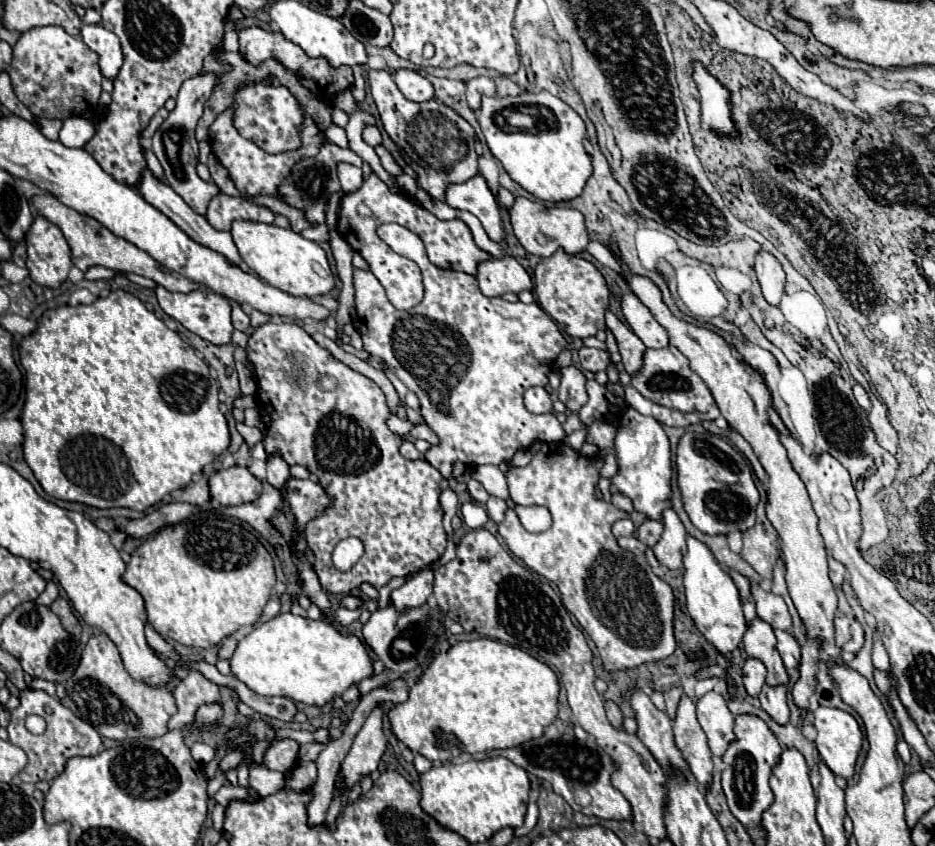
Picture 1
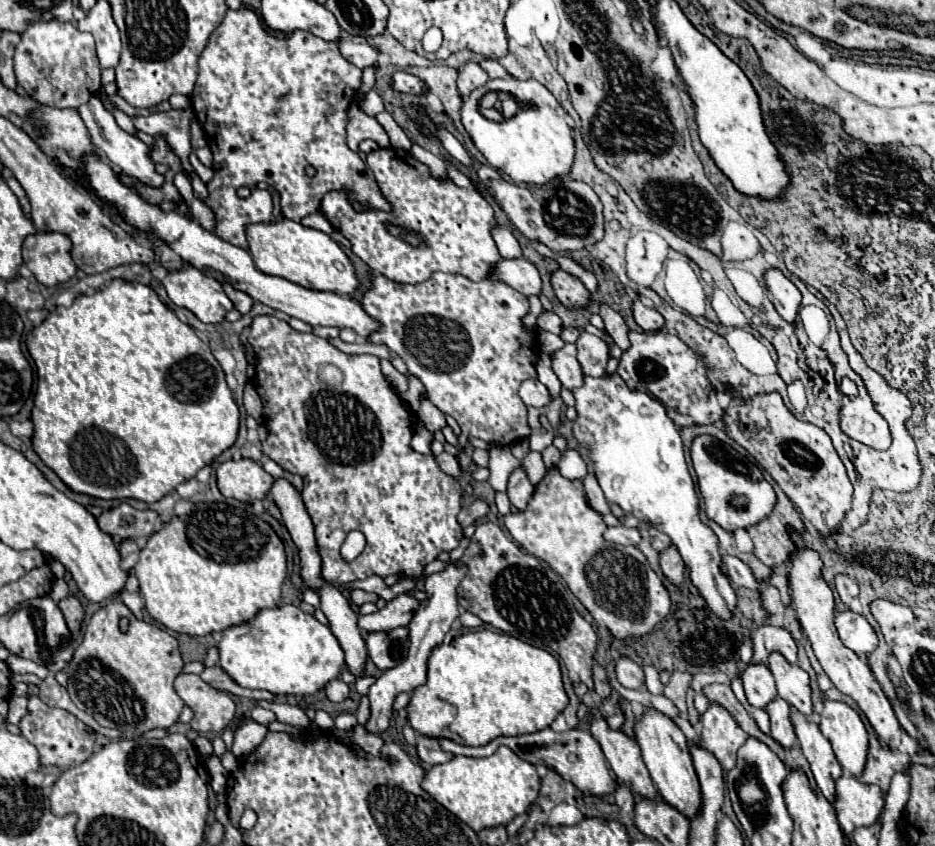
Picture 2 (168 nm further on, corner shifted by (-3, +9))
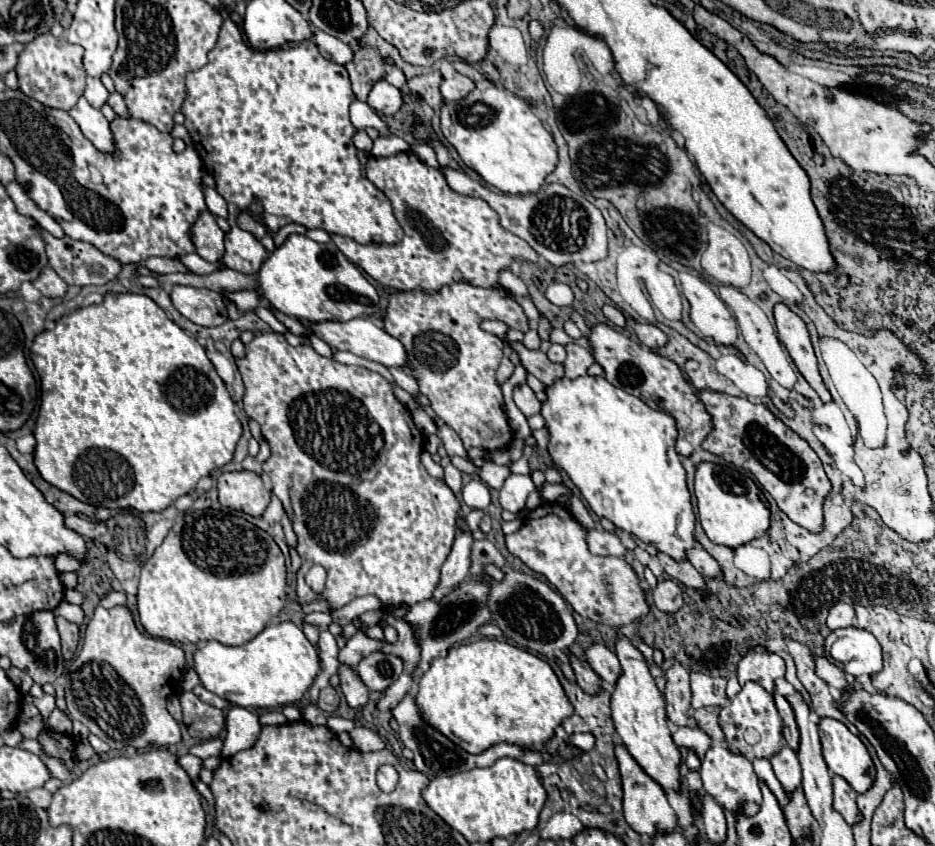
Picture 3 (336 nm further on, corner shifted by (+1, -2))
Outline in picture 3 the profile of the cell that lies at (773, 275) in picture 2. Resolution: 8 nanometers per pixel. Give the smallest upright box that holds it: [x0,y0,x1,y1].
[774,302,832,402]

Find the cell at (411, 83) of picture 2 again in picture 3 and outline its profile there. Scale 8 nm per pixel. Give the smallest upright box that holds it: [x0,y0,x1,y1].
[368,80,404,116]

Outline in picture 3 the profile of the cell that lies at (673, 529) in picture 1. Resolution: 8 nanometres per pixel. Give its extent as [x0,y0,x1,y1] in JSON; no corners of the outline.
[654,580,684,612]

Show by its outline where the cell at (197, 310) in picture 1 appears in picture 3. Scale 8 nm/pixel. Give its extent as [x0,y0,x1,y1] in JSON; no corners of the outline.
[170,286,228,328]

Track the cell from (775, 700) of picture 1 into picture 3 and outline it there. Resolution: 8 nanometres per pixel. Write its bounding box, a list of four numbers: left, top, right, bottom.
[770,746,802,792]

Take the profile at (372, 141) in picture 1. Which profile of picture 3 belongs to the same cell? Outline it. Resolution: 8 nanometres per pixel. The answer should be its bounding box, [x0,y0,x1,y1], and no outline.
[354,130,372,152]

